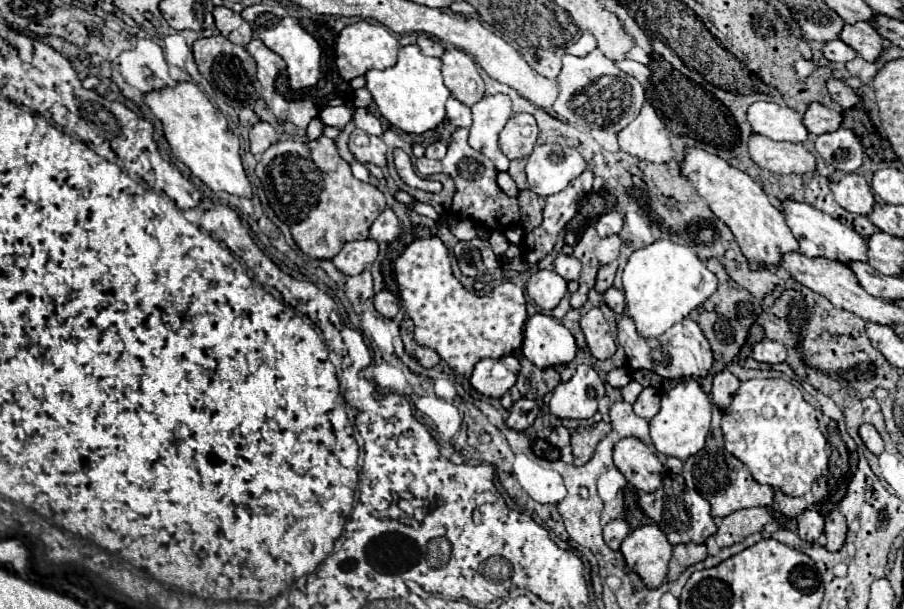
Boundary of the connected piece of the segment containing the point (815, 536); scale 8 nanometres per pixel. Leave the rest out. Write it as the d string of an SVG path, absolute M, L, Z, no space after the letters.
M807 510L807 512L803 512L803 516L797 518L797 522L799 522L797 534L799 534L801 540L807 540L807 542L819 540L819 536L823 532L823 518L821 518L819 512Z

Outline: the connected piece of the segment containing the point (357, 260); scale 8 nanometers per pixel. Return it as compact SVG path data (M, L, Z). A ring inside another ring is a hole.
M355 240L347 242L341 252L331 260L335 268L347 276L361 274L369 264L377 258L377 242L375 240Z

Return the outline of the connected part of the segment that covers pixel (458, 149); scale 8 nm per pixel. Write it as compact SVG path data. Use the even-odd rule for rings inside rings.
M457 128L451 134L447 156L443 160L429 160L423 156L417 160L417 168L423 176L447 174L453 178L455 194L453 194L453 202L451 202L451 212L457 218L471 220L475 224L485 224L491 230L505 230L505 228L517 224L521 218L517 198L509 198L507 194L503 194L503 190L495 182L497 180L495 164L491 164L491 160L487 160L487 156L483 156L481 152L475 152L467 144L467 132L469 132L469 128Z

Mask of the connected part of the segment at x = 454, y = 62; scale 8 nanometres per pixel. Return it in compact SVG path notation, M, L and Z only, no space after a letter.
M447 50L441 60L445 86L449 88L451 96L465 106L473 106L475 102L479 102L485 94L485 84L475 60L461 50Z

